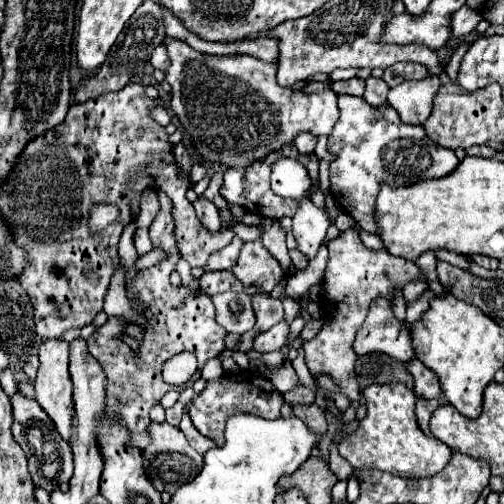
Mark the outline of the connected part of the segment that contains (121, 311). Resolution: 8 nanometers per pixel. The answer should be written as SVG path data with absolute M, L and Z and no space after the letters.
M121 266L117 270L117 274L113 274L109 292L105 294L105 306L103 306L103 310L109 316L125 316L125 318L129 318L135 324L145 324L145 318L139 318L129 308L129 300L125 296L125 274L123 274Z

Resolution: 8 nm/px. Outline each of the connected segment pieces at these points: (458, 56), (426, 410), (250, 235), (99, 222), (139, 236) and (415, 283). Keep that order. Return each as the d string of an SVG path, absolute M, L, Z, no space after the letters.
M463 42L463 44L459 44L459 48L455 50L455 54L453 54L453 58L451 58L451 62L447 64L447 74L449 74L449 78L451 78L451 82L457 82L457 72L459 72L459 64L461 64L461 60L463 60L463 56L465 56L465 52L469 50L469 44L467 42Z
M417 398L417 422L419 422L421 430L423 430L427 436L431 436L429 418L431 418L431 414L433 414L439 406L443 406L443 404L447 404L445 398L439 398L439 400L421 400L421 398Z
M232 223L231 229L233 230L234 234L243 242L254 241L260 238L260 231L257 227L249 227L244 224L234 224Z
M97 204L97 206L93 206L93 210L91 210L89 226L91 226L91 230L101 230L101 228L109 226L111 222L115 222L118 216L118 208L115 208L113 204Z
M148 228L138 229L137 232L135 232L135 248L137 248L139 256L143 256L145 252L149 252L149 250L153 248L151 238L149 238Z
M412 280L403 287L403 295L406 305L413 300L417 300L427 288L427 284L421 280Z

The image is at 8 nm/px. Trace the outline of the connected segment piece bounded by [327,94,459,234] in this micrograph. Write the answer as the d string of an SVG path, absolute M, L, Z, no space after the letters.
M341 94L339 110L339 122L335 124L327 144L327 150L337 156L329 164L331 194L365 232L377 234L373 212L375 198L383 182L407 186L427 178L441 178L451 174L459 164L453 150L433 144L423 126L409 126L401 122L387 102L381 106L369 106L363 98Z

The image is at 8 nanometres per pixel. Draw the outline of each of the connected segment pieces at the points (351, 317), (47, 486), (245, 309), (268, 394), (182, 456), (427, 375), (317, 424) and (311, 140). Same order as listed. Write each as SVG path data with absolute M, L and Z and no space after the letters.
M349 228L341 232L335 240L327 242L327 250L329 250L329 262L325 268L325 276L321 280L323 328L313 340L303 344L305 362L315 380L325 374L349 400L361 400L361 388L357 384L353 370L357 356L351 346L357 330L361 328L367 316L371 302L377 296L385 296L391 300L391 292L395 286L403 286L411 278L425 280L425 276L415 266L415 262L393 256L385 250L369 250L361 242L357 228Z
M19 392L11 398L13 404L13 438L21 444L29 458L29 472L35 482L35 486L47 490L49 494L57 490L61 484L67 484L73 476L73 454L69 448L69 442L65 442L53 428L53 422L45 414L45 410L39 408L39 404L33 398L25 398Z
M225 292L211 296L215 304L215 318L217 324L221 324L231 334L245 334L255 324L255 314L251 308L249 294L237 294L237 292Z
M239 372L239 374L223 374L219 380L209 380L207 388L189 404L189 416L195 424L195 428L211 438L217 446L223 446L223 428L225 420L233 414L247 412L247 414L257 414L263 418L279 418L281 416L281 402L283 396L275 386L261 374L255 372Z
M151 422L149 436L151 436L151 444L143 450L143 468L145 468L147 478L159 492L173 494L177 488L181 488L183 484L189 484L191 480L197 478L197 474L203 468L203 456L187 444L187 438L179 428L167 424L167 422L161 422L161 424Z
M417 358L409 360L407 370L415 378L415 394L417 396L421 396L421 398L437 398L437 396L443 394L437 376L429 368L425 368L425 364L421 364L421 360L417 360Z
M313 402L313 404L293 404L293 414L295 416L301 416L311 428L315 434L321 434L321 438L325 436L327 432L327 420L325 420L325 414L323 410Z
M301 132L297 134L297 140L293 140L293 144L299 150L299 154L311 154L315 150L317 136L313 136L311 132Z

